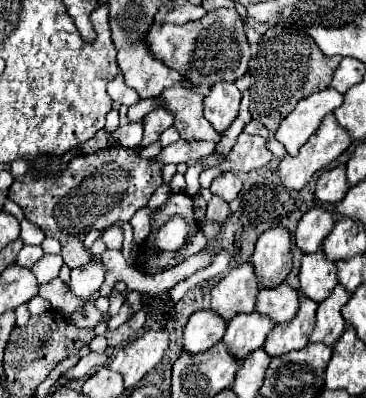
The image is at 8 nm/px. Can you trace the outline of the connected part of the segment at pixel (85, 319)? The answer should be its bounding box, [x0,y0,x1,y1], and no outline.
[68,301,102,327]

